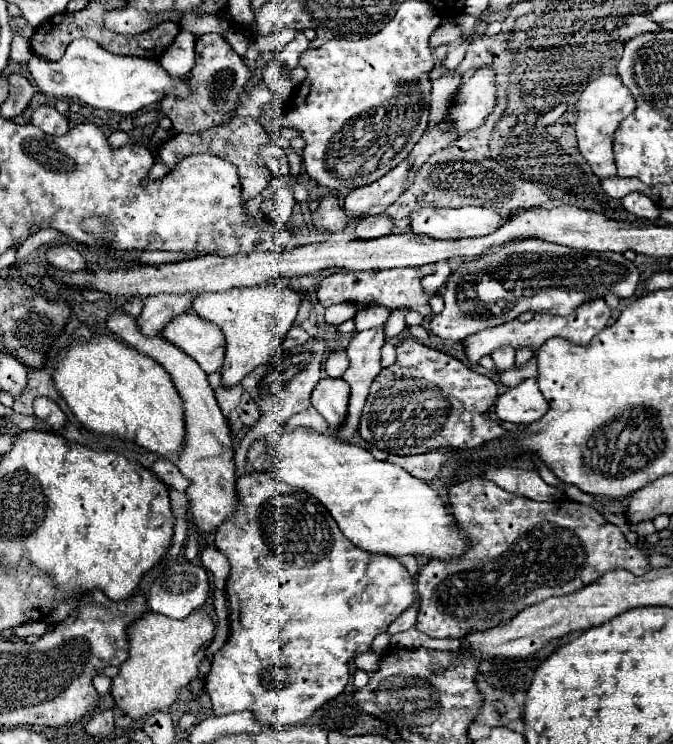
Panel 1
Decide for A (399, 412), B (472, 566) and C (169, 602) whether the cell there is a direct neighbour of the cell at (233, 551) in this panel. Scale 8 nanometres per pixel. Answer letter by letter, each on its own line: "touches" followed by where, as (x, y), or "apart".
A: apart
B: touches (415, 589)
C: apart

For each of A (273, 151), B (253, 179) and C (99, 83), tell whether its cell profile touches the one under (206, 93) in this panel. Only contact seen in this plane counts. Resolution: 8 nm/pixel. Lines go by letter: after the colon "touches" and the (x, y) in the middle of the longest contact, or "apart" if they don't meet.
A: apart
B: touches (205, 129)
C: touches (177, 95)

